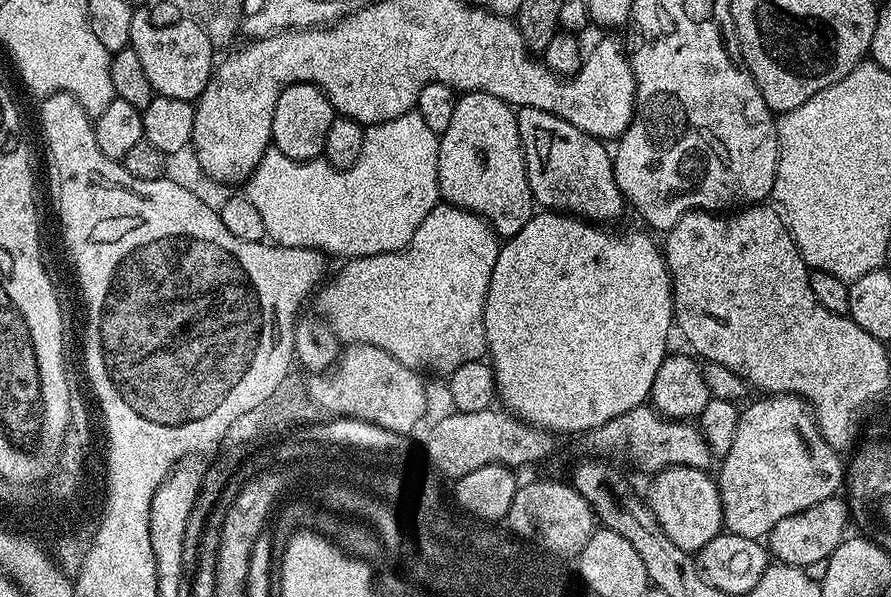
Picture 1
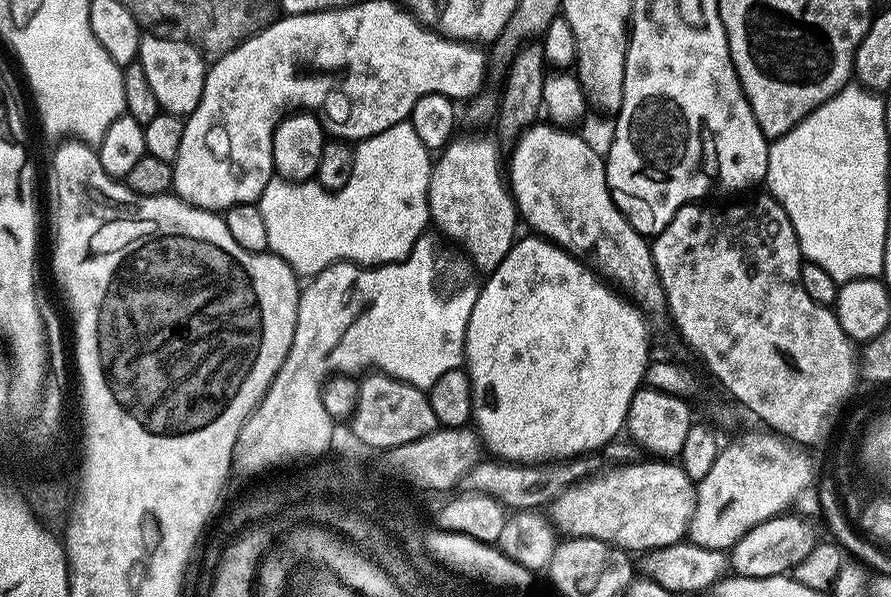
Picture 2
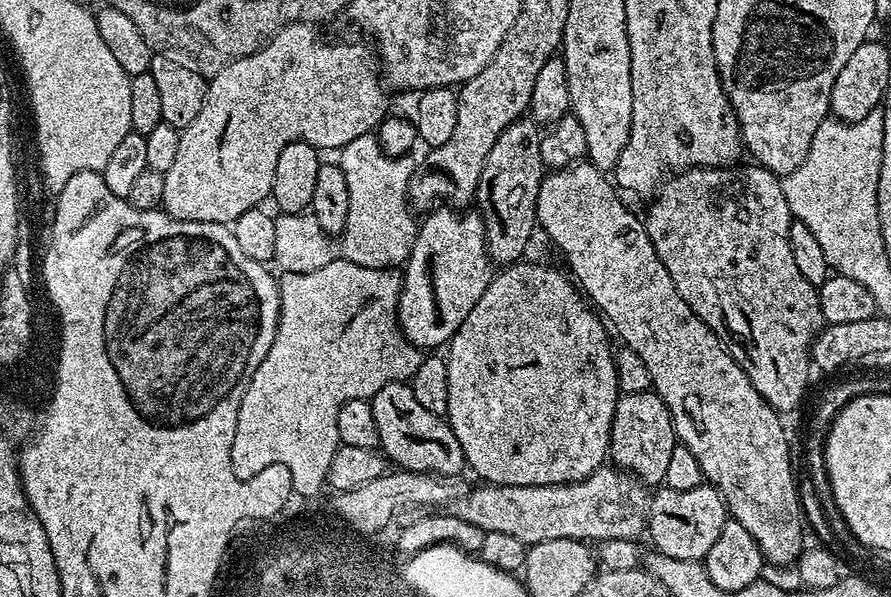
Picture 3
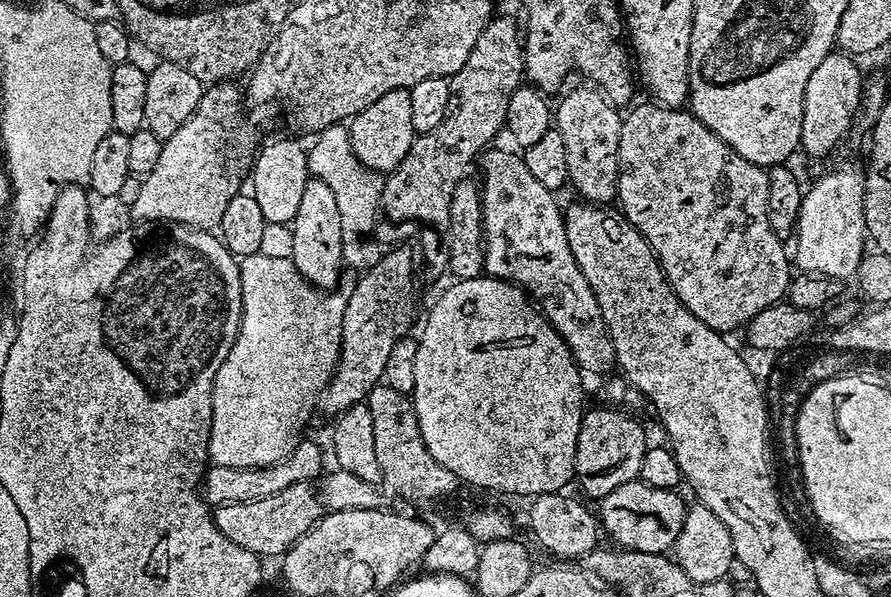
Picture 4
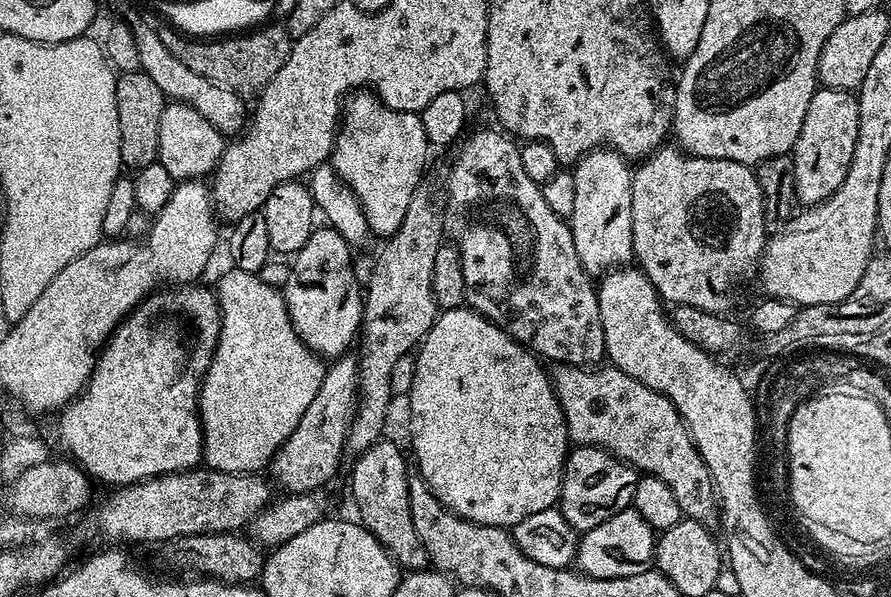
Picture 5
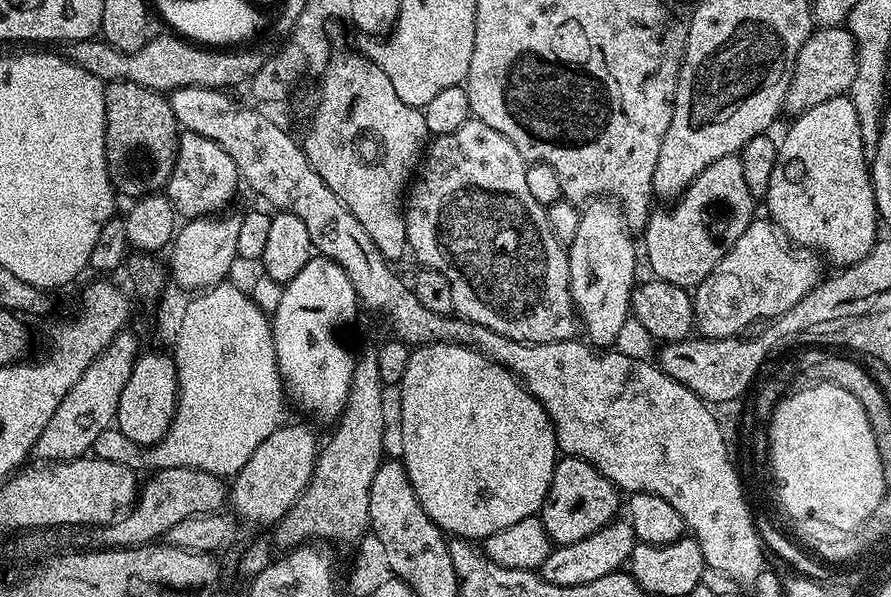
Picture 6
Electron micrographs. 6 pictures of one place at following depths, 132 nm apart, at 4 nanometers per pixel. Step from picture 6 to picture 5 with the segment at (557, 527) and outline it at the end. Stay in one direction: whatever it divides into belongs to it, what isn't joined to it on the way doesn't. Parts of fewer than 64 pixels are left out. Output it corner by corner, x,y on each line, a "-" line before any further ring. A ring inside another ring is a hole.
595,444
573,447
564,461
564,481
558,493
559,510
576,533
589,532
594,526
602,526
606,518
614,518
623,508
632,507
637,479
635,468
617,460
604,448

